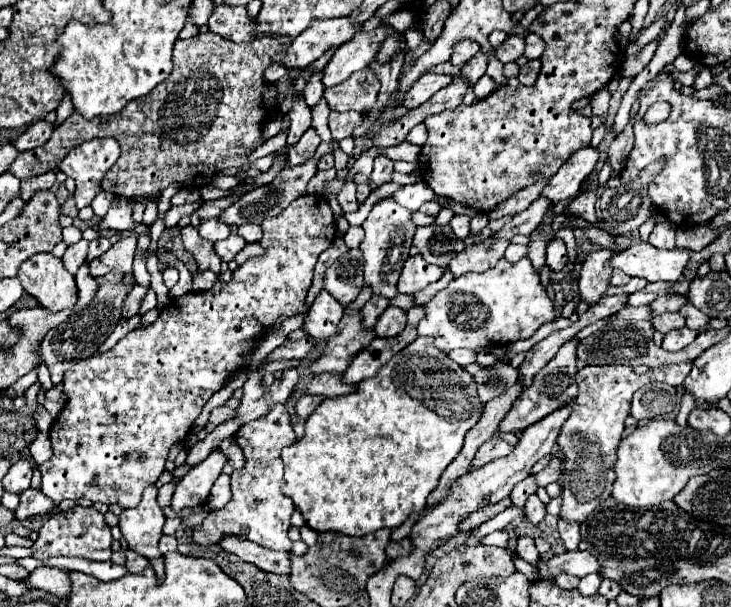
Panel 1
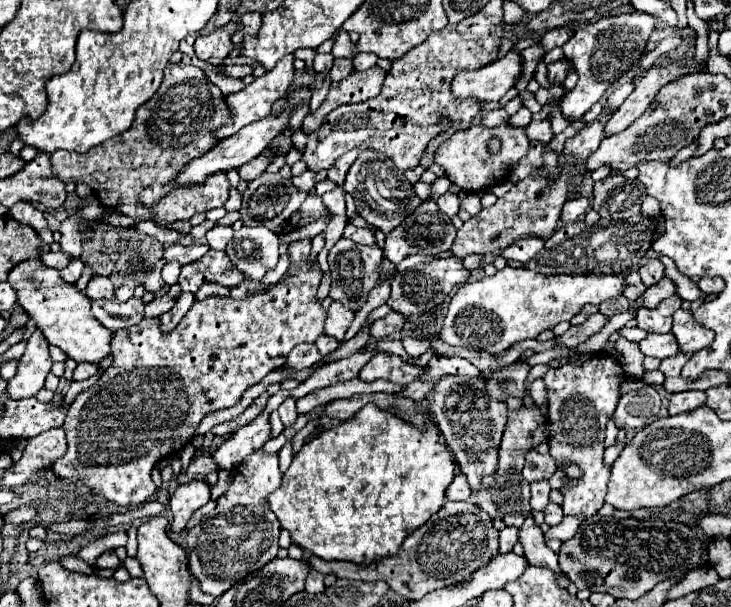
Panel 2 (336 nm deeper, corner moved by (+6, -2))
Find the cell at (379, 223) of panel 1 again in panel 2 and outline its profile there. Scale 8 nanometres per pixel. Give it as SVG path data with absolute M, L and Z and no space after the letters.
M363 150L357 156L343 186L353 198L357 198L359 214L369 224L381 228L385 234L391 232L391 228L399 226L407 218L407 214L421 204L419 196L413 190L413 184L403 176L403 172L399 172L399 168L395 168L395 164L391 164L387 156L373 150Z

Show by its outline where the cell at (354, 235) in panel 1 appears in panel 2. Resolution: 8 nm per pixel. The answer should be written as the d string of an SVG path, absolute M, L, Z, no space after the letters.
M347 224L343 236L357 242L357 244L367 244L367 246L375 244L375 236L373 236L373 232L369 228L357 228L353 224Z

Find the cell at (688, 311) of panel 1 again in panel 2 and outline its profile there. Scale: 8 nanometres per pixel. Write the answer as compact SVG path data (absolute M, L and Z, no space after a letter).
M671 296L667 300L663 300L663 304L659 304L659 308L639 308L637 312L637 328L647 330L647 332L671 332L671 324L673 324L673 314L675 310L681 308L681 298L679 296Z

